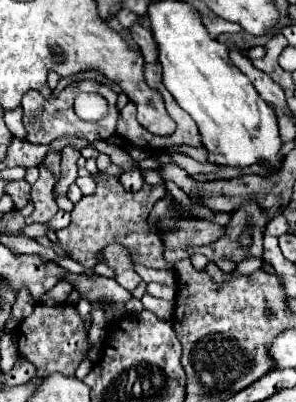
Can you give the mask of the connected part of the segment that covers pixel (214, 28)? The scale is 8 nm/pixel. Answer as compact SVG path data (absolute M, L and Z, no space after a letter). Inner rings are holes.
M203 18L203 24L207 26L207 30L209 30L209 34L211 34L213 38L217 38L221 32L231 32L231 34L235 34L235 32L241 32L241 30L243 30L239 24L233 24L233 22L221 20L221 18L215 18L215 20Z

